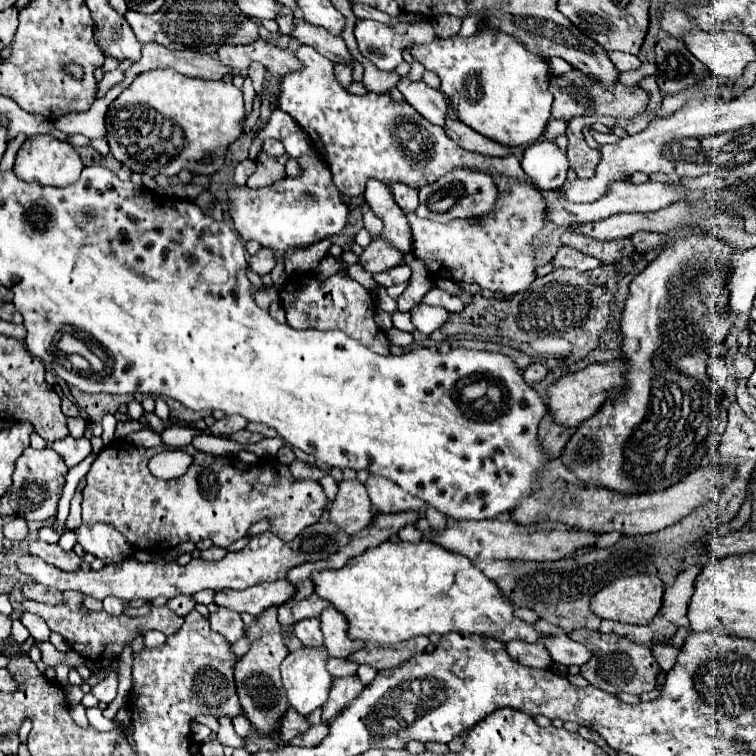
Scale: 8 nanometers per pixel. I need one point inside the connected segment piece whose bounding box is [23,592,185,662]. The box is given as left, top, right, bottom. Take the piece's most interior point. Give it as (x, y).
(97, 636)

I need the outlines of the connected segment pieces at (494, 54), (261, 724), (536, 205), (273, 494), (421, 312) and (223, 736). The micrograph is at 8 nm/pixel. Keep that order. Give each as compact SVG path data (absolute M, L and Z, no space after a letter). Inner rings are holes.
M483 22L481 32L475 36L467 36L467 38L465 36L449 36L449 38L437 36L429 44L411 44L411 56L413 60L421 62L427 70L439 76L441 92L449 98L449 104L455 110L457 118L469 128L505 146L525 148L541 138L545 124L551 116L551 104L553 104L553 94L549 92L551 66L543 56L529 52L515 36L507 36L503 30L489 26L489 22ZM469 82L473 82L477 90L469 90Z
M277 608L265 610L261 616L257 616L257 622L247 628L247 638L251 640L249 652L237 662L235 666L235 682L237 682L237 694L239 702L243 706L243 714L251 722L255 730L259 730L261 736L279 736L281 720L287 712L287 692L283 690L283 682L279 678L279 666L289 654L285 648L285 642L281 638L281 624L277 622Z
M501 174L501 184L497 186L501 196L495 210L483 216L483 230L479 230L479 226L471 226L467 220L451 220L447 224L441 224L441 222L423 220L415 212L405 212L411 226L411 234L413 234L413 254L427 266L433 278L447 278L447 280L465 282L465 284L477 282L483 290L503 292L505 296L513 296L521 290L527 290L527 286L537 278L535 274L537 246L533 242L533 236L537 236L545 226L547 202L543 194L535 190L533 186L527 186L525 182L519 182L515 178L503 178L503 174Z
M111 444L97 454L91 470L87 472L87 484L83 488L83 522L107 522L115 526L131 546L149 552L169 552L181 542L199 542L209 538L213 546L227 548L231 542L243 538L247 530L259 520L271 520L271 532L283 540L293 540L301 530L315 524L327 504L325 492L315 480L295 480L287 464L271 460L271 466L247 466L237 456L213 456L195 450L191 444L179 450L193 456L193 464L187 472L173 480L159 480L149 470L149 458L157 452L171 450L169 446L135 448L125 444Z
M419 304L411 310L411 322L413 326L425 334L431 336L435 330L439 330L449 318L449 312L443 308L435 308L435 306L427 306L427 304Z
M221 718L221 720L219 720L219 724L221 724L221 728L219 728L219 732L217 732L217 738L219 738L219 742L221 742L221 744L231 746L231 748L245 747L243 738L235 734L235 730L233 730L233 726L231 726L231 720L229 720L229 718L227 718L227 720L223 720L223 718Z

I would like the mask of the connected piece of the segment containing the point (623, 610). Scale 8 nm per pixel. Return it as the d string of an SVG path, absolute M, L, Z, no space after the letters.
M635 574L615 578L591 598L591 610L599 618L623 624L649 624L663 606L663 582L655 574Z

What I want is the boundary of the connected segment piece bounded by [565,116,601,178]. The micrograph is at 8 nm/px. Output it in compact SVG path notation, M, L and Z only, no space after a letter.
M577 116L573 120L569 120L567 124L567 138L569 138L569 146L565 150L571 168L577 172L579 178L589 178L593 176L593 170L601 158L601 154L593 148L589 148L583 140L583 126L585 126L585 116Z

